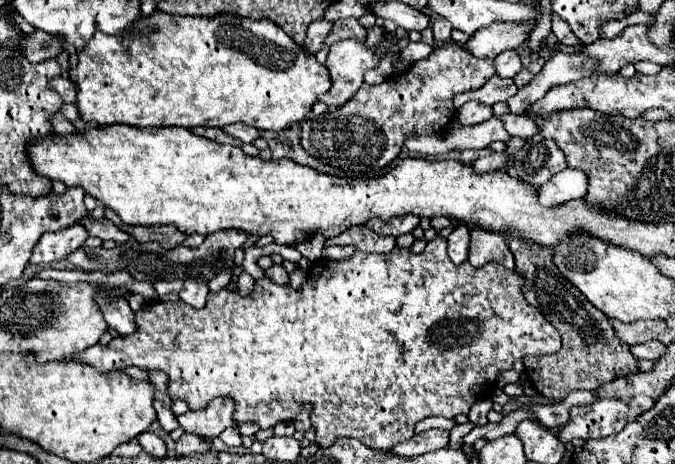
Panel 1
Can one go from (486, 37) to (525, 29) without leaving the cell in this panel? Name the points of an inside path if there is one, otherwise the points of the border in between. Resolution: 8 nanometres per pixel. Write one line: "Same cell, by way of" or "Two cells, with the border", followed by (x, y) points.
Same cell, by way of (505, 37)

